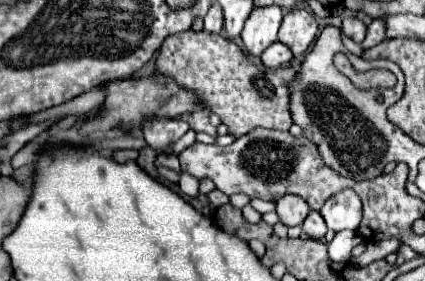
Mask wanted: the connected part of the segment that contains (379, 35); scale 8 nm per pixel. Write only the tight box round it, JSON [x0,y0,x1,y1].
[362,19,386,49]

